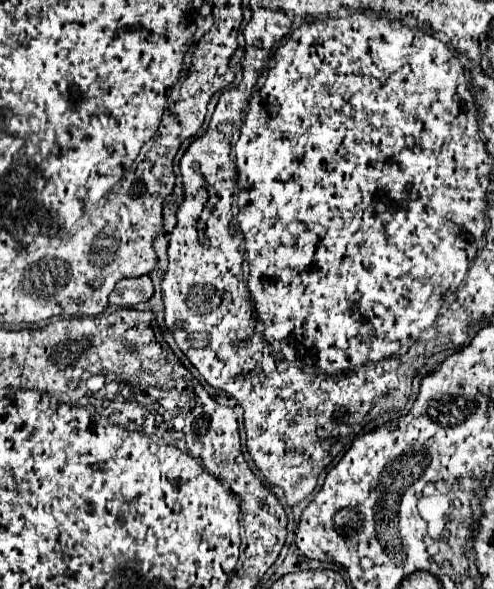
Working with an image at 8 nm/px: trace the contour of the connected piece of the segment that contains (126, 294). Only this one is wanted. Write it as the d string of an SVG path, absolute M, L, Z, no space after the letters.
M142 275L136 279L122 279L122 281L118 281L114 295L110 295L110 305L134 307L134 305L146 303L152 295L154 295L154 285L150 283L148 275Z

